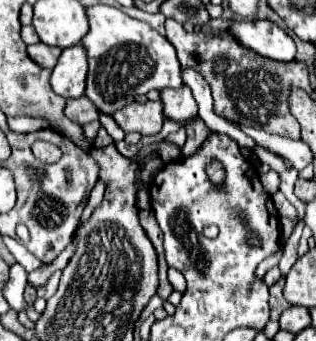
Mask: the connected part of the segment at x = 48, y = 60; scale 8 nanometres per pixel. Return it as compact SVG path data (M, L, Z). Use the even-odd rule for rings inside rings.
M37 43L37 45L29 45L27 47L27 53L41 67L53 69L55 63L57 63L57 59L59 59L59 55L61 55L61 49L59 47L49 47L45 43Z

